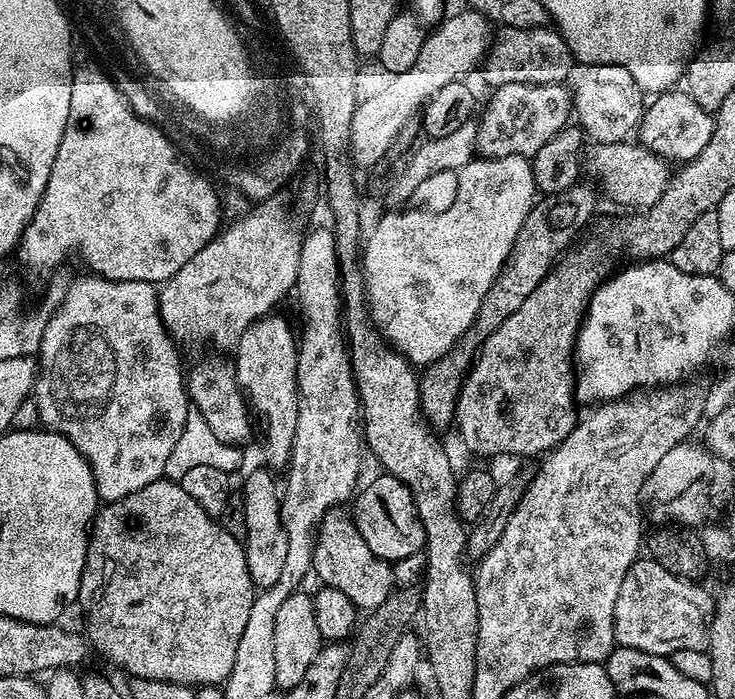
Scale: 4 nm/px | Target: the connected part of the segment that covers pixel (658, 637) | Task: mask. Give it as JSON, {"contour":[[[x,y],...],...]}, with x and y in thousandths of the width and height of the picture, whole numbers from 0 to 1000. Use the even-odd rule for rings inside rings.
{"contour":[[[865,800],[835,867],[838,921],[845,927],[879,930],[879,936],[910,941],[917,936],[917,930],[958,927],[966,881],[962,874],[958,877],[952,853],[941,841],[946,840],[912,821],[912,815],[906,815],[894,801]]]}

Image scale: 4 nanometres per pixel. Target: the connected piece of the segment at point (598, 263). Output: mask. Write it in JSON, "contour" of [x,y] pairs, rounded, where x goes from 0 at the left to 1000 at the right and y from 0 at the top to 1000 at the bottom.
{"contour":[[[795,349],[789,355],[789,361],[784,359],[785,358],[774,359],[771,365],[752,382],[751,388],[741,395],[732,411],[724,416],[721,426],[716,426],[716,432],[710,432],[710,438],[705,438],[705,443],[699,443],[699,449],[694,449],[688,455],[688,461],[683,461],[683,466],[678,466],[678,472],[675,472],[672,478],[667,478],[664,488],[649,502],[642,518],[642,525],[637,529],[635,539],[626,557],[626,568],[620,577],[620,598],[618,607],[619,611],[626,611],[626,624],[631,628],[633,638],[637,639],[639,645],[649,647],[650,651],[659,652],[659,655],[668,655],[683,649],[710,655],[710,652],[729,652],[733,647],[740,647],[739,649],[750,648],[785,609],[784,541],[786,546],[786,538],[784,532],[784,538],[778,534],[778,524],[781,529],[781,505],[785,499],[785,482],[792,474],[795,455],[811,421],[811,413],[816,411],[819,402],[829,393],[829,389],[826,375],[816,368],[816,361],[808,351]]]}

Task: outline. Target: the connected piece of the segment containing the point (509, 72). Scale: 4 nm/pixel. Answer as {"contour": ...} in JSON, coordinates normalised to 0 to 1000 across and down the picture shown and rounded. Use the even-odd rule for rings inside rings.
{"contour":[[[687,39],[686,47],[680,53],[671,56],[667,63],[667,73],[661,80],[661,93],[659,109],[669,119],[671,127],[682,126],[686,120],[694,117],[710,117],[712,120],[767,120],[773,113],[776,100],[781,90],[778,74],[773,69],[773,59],[762,50],[761,44],[750,39],[733,40],[694,40]]]}

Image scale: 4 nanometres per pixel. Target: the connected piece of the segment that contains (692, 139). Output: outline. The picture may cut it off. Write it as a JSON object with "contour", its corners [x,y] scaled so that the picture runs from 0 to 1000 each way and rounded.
{"contour":[[[931,129],[899,132],[888,143],[893,144],[878,153],[876,167],[871,172],[869,205],[910,232],[935,232],[955,220],[974,185],[970,162],[955,157],[955,152],[950,152]]]}

